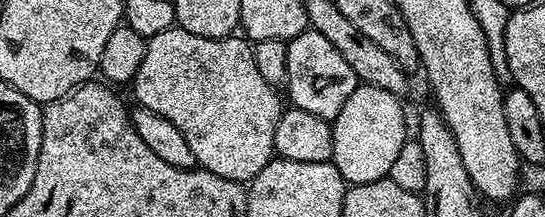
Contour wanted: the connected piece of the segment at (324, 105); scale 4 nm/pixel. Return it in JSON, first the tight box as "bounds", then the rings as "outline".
{"bounds":[285,30,359,122],"outline":[[[313,30],[302,32],[287,43],[288,78],[285,95],[290,95],[289,103],[300,110],[308,110],[308,114],[316,114],[316,118],[324,118],[333,122],[340,114],[344,102],[352,98],[352,90],[359,86],[356,70],[348,66],[348,61],[341,56],[340,50],[324,38],[324,34]]]}

